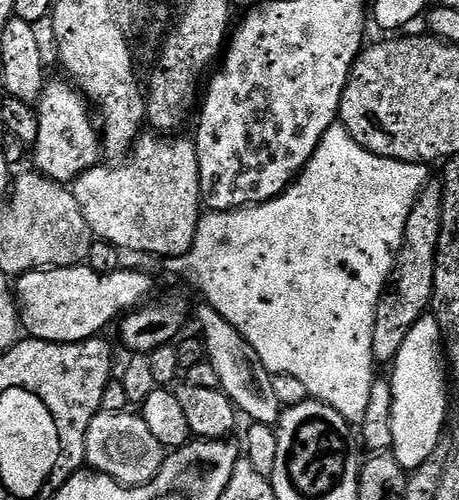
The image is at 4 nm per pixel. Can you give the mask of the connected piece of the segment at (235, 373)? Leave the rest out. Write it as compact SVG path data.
M202 306L197 312L197 320L201 323L199 336L204 341L207 363L215 366L215 374L219 374L219 388L229 397L236 411L255 424L276 425L281 419L283 406L279 398L275 398L273 376L259 362L259 354L245 341L243 334L227 322L219 313L208 306Z

